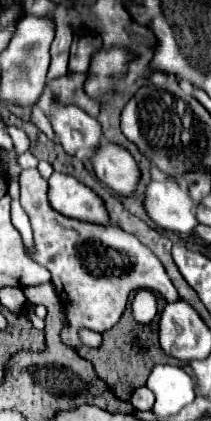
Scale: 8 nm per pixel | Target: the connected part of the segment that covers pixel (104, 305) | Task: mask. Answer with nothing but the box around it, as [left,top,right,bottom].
[18,169,180,349]

